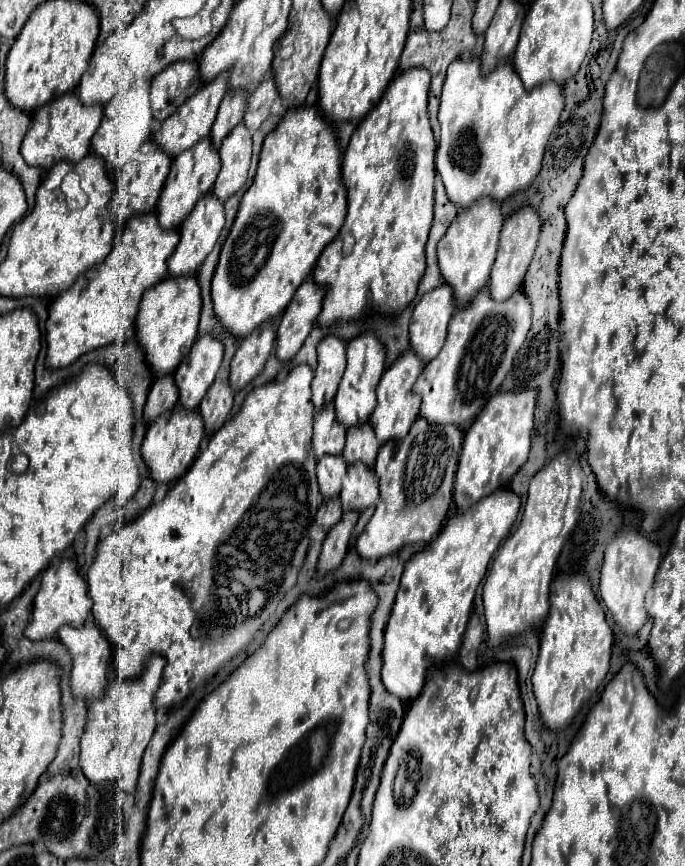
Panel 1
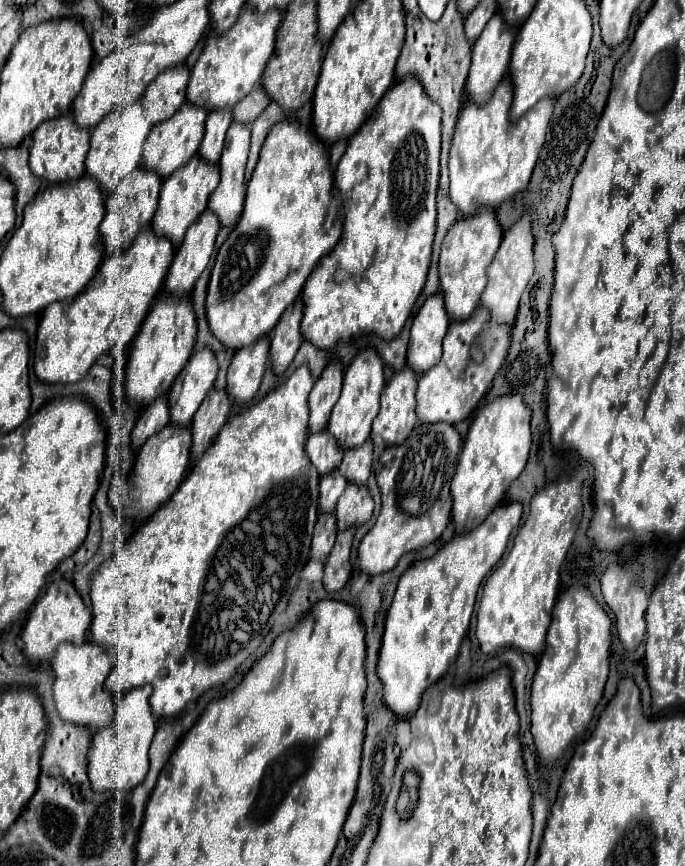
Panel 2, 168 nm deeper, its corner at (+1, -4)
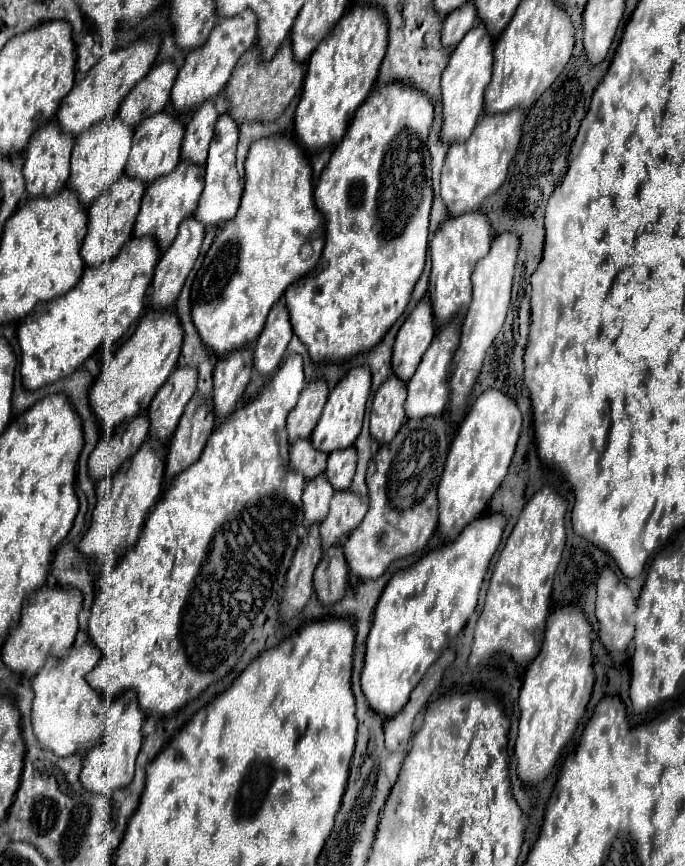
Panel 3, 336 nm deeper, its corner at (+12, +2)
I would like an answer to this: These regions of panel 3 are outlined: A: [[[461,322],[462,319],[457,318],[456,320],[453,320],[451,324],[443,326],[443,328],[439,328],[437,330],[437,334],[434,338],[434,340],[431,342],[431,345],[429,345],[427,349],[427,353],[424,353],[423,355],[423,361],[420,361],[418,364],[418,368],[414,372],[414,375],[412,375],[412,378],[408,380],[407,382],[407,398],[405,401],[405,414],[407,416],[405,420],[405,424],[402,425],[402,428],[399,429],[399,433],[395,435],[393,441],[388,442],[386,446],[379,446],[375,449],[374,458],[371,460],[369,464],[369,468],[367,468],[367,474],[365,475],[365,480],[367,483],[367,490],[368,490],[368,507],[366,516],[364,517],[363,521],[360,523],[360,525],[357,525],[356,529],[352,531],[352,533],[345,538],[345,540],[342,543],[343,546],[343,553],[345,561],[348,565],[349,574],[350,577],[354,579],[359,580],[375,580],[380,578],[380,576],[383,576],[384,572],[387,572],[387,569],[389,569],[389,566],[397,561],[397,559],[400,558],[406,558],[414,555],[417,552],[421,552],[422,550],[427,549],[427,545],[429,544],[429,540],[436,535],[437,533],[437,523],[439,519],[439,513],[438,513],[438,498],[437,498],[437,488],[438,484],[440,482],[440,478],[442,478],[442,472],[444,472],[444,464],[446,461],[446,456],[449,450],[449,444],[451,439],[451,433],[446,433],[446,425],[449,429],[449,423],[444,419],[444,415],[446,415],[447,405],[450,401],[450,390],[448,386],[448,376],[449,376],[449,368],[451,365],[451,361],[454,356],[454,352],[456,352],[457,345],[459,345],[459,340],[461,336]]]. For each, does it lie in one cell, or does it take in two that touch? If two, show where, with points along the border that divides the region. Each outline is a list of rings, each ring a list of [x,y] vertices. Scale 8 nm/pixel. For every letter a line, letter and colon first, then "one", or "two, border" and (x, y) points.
A: two, border (443, 417), (440, 415), (428, 415), (420, 418), (407, 418)

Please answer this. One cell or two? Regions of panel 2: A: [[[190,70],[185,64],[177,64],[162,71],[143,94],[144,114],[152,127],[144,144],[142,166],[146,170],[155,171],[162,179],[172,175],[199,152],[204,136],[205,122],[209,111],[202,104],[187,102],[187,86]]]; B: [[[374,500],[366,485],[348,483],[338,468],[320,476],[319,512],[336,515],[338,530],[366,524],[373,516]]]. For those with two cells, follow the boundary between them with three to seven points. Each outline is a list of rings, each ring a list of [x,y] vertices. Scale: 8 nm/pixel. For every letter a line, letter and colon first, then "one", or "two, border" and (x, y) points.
A: two, border (186, 102), (170, 117), (154, 124)
B: two, border (348, 483), (336, 502), (334, 512)

